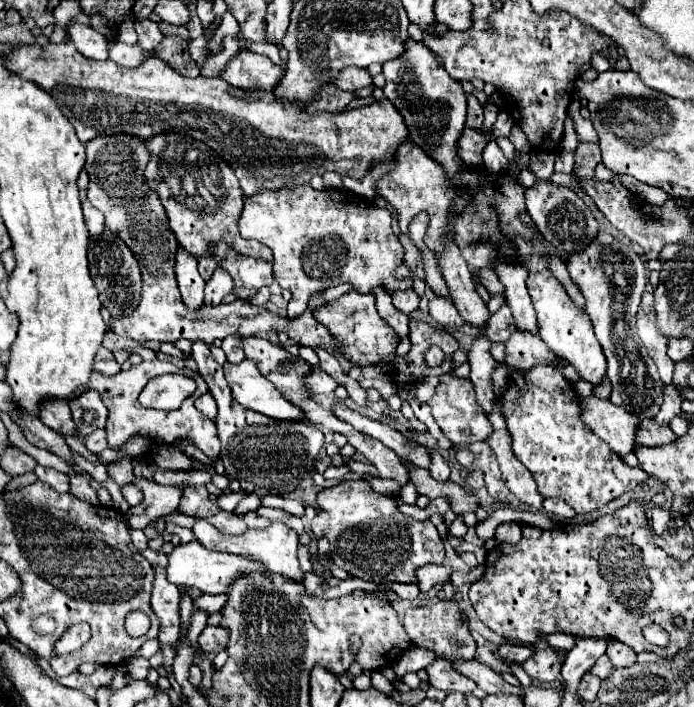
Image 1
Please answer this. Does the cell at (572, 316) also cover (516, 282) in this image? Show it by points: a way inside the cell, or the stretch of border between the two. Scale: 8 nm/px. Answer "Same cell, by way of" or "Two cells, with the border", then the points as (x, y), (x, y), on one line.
Two cells, with the border (529, 274), (526, 281), (526, 285), (528, 286), (528, 291), (530, 297), (532, 298), (534, 309), (536, 310), (539, 335)

